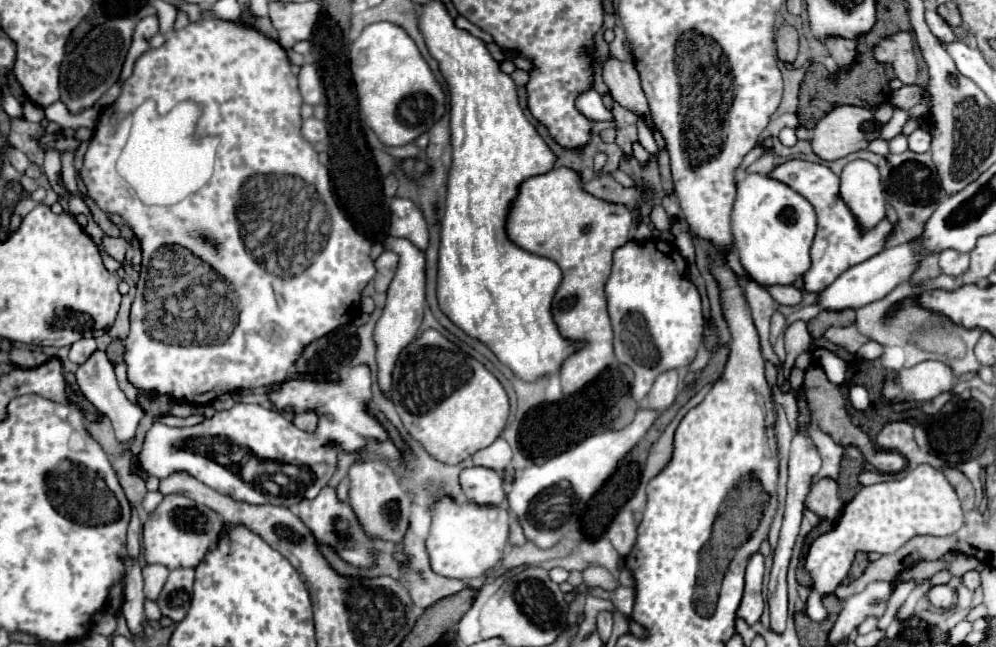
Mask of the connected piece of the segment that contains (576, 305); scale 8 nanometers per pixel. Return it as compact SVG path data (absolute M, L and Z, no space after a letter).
M559 167L545 175L527 179L509 211L507 233L509 239L541 257L553 259L561 271L563 281L553 299L553 315L563 337L587 339L589 347L571 355L561 367L563 393L575 393L593 381L603 369L613 363L613 329L609 323L605 281L611 273L613 249L629 241L631 213L621 205L607 205L601 199L585 193L579 175L571 169Z

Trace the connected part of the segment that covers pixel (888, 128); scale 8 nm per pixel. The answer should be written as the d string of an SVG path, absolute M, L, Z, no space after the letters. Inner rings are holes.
M895 109L891 121L889 121L887 125L883 125L883 129L881 129L881 137L883 137L883 139L893 139L897 133L901 133L905 121L907 121L907 113Z

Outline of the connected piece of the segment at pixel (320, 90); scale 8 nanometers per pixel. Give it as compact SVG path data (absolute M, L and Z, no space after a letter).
M305 63L299 71L299 93L305 103L317 105L324 100L324 88L318 74L318 67L313 63Z

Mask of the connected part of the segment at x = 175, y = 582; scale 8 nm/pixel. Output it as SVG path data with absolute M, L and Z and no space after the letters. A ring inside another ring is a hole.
M173 569L169 573L169 579L157 599L163 617L173 619L175 623L179 623L185 617L191 603L193 579L195 579L193 569Z

